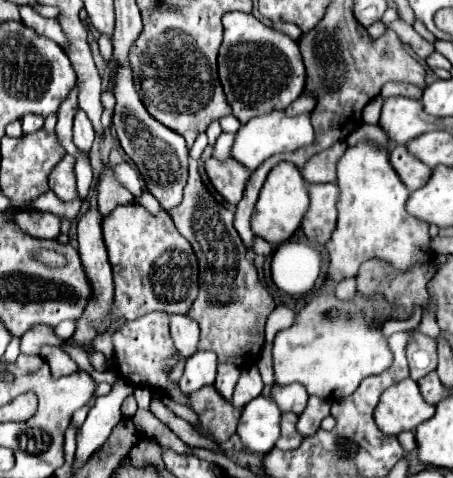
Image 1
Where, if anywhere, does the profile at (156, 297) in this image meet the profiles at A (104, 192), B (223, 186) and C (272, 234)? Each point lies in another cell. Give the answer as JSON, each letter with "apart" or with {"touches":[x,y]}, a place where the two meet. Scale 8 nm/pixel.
{"A":{"touches":[117,206]},"B":"apart","C":"apart"}

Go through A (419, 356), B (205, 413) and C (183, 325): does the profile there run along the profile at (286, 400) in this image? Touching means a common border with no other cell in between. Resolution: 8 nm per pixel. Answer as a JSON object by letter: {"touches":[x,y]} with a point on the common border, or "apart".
{"A":"apart","B":"apart","C":"apart"}

